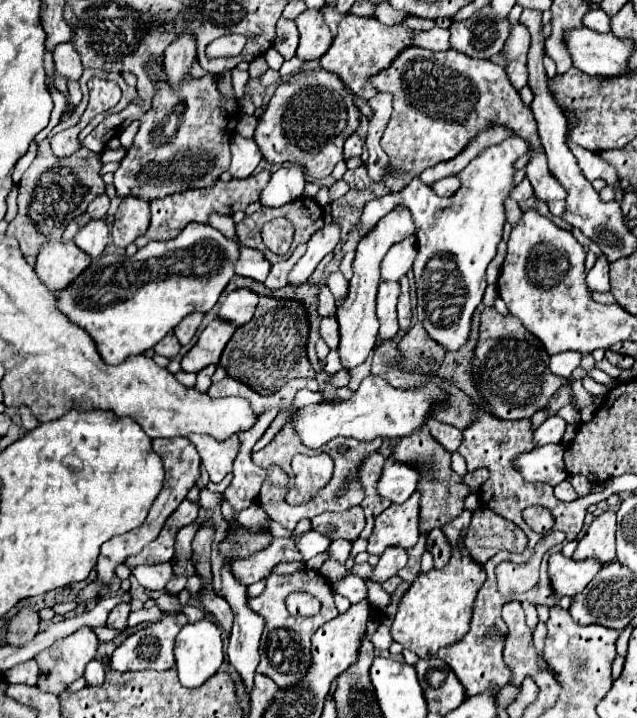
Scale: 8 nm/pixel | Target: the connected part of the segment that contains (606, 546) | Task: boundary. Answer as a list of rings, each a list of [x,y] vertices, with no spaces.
[[[610,508],[594,518],[586,534],[580,538],[572,558],[578,558],[578,560],[596,558],[602,564],[612,562],[616,558],[614,532],[616,532],[616,512]]]

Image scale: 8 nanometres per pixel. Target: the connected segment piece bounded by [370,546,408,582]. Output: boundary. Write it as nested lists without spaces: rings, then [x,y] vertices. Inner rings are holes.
[[[390,546],[390,550],[386,550],[386,554],[382,554],[380,562],[376,564],[370,580],[384,582],[390,576],[398,574],[398,570],[406,566],[406,562],[408,562],[408,552],[402,550],[400,546]]]

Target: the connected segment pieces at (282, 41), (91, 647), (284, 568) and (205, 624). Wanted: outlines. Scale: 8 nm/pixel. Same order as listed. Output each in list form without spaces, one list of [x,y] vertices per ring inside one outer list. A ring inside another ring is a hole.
[[[280,18],[276,24],[276,40],[274,40],[274,48],[288,60],[296,54],[298,48],[298,28],[292,20]]]
[[[90,626],[78,630],[36,656],[40,666],[38,688],[42,692],[60,694],[84,674],[84,666],[96,658],[100,640]]]
[[[282,562],[274,568],[274,574],[294,574],[296,570],[304,570],[306,564],[302,562]]]
[[[212,620],[186,624],[176,638],[176,670],[188,688],[202,686],[218,672],[224,660],[222,634]]]

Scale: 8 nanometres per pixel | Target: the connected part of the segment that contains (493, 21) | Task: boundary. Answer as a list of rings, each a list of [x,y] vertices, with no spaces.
[[[490,6],[476,12],[476,18],[452,22],[450,48],[470,54],[472,58],[492,58],[502,50],[510,34],[508,18],[496,18]]]

